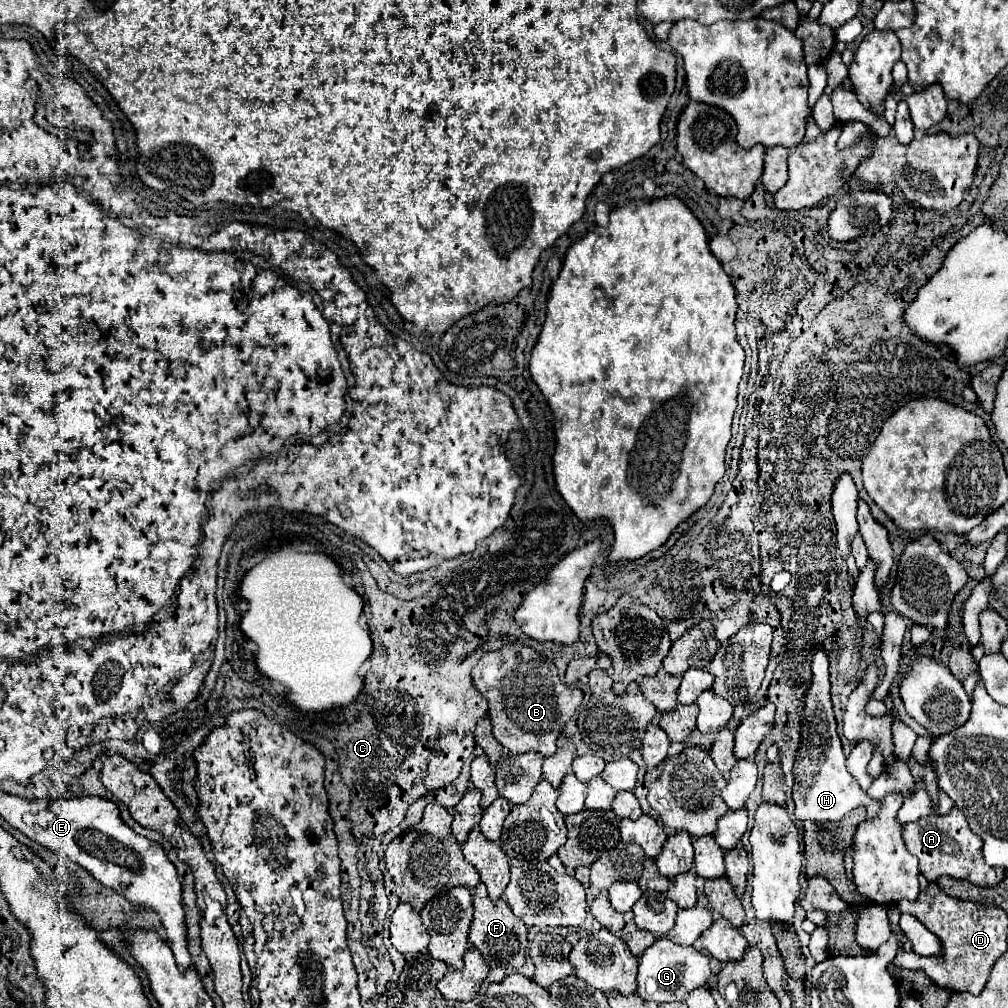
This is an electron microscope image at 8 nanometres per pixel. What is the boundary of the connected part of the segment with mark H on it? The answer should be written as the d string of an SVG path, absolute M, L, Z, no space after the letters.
M818 647L812 659L812 681L810 689L804 693L804 711L800 719L800 745L794 761L794 803L796 819L804 821L838 821L848 815L854 807L864 805L868 817L875 817L880 811L881 801L868 799L860 789L858 781L846 769L846 755L842 753L842 743L836 733L836 719L830 701L830 671L828 671L828 653L824 647Z

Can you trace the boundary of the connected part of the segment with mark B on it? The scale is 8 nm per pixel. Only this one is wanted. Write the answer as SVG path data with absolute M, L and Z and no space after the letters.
M506 643L498 651L484 653L472 669L472 683L488 701L492 733L512 753L538 751L544 757L556 753L556 739L582 703L582 691L564 685L556 665L520 643Z

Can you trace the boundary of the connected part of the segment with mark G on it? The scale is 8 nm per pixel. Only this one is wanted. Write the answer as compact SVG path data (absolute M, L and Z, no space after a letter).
M658 937L642 957L638 967L638 995L646 1001L666 1003L666 1001L686 1001L688 993L696 987L702 987L710 979L710 959L694 947L674 945L666 937Z

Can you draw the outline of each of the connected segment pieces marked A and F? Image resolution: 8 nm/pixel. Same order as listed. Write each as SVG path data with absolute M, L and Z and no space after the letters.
M958 807L950 809L948 815L926 815L918 821L906 823L904 841L910 853L918 857L920 871L928 881L936 881L938 877L948 875L954 879L966 879L978 887L992 887L998 885L998 881L1004 877L1002 867L990 867L982 861L982 841L978 841L978 835L972 833L966 817L962 817Z
M478 885L472 889L472 899L474 899L474 921L470 927L470 943L482 953L482 957L492 965L492 961L502 961L504 957L500 955L500 949L526 949L526 925L518 921L518 917L510 911L504 899L490 901L486 895L486 885Z

